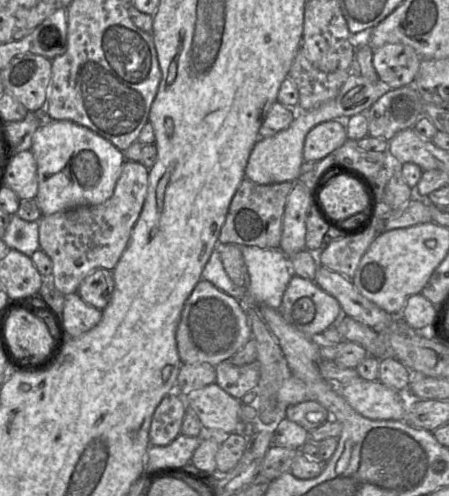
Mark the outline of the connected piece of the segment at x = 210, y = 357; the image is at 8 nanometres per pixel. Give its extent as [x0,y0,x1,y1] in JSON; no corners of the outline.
[176,279,251,367]

